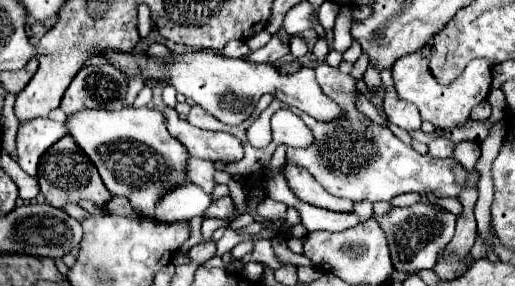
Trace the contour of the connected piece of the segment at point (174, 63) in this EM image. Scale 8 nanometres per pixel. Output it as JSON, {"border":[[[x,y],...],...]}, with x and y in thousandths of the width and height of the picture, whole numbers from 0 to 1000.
{"border":[[[186,182],[190,196],[202,196],[210,224],[229,238],[237,259],[252,273],[280,273],[299,287],[322,287],[338,301],[350,329],[377,350],[384,371],[392,371],[404,399],[412,399],[419,420],[458,441],[485,413],[485,385],[497,371],[497,357],[513,329],[532,329],[544,357],[571,371],[598,406],[614,413],[617,427],[641,427],[660,420],[668,406],[664,378],[641,350],[625,308],[614,287],[606,238],[586,238],[571,259],[544,259],[524,224],[493,224],[470,203],[439,203],[419,182],[365,182],[365,189],[338,189],[326,210],[303,210],[283,189],[268,182]]]}

